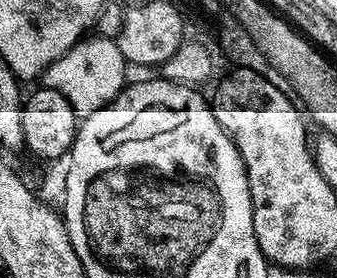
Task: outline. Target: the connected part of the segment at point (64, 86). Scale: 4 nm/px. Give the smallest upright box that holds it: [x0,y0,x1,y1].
[42,37,126,117]

